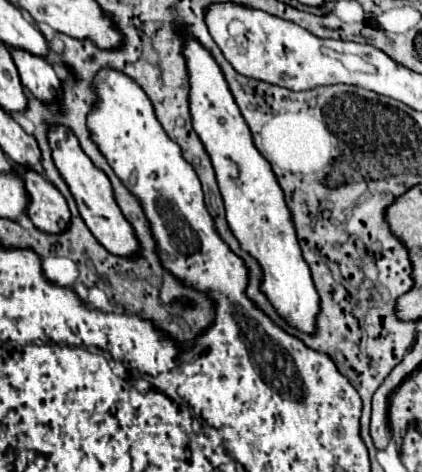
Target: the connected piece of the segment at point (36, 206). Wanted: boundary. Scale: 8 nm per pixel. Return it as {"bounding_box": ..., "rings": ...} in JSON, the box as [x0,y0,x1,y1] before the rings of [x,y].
{"bounding_box":[20,170,70,234],"rings":[[[24,170],[20,178],[24,180],[24,188],[28,194],[26,216],[30,218],[30,222],[38,230],[50,234],[66,230],[70,222],[70,210],[56,186],[36,170]]]}

